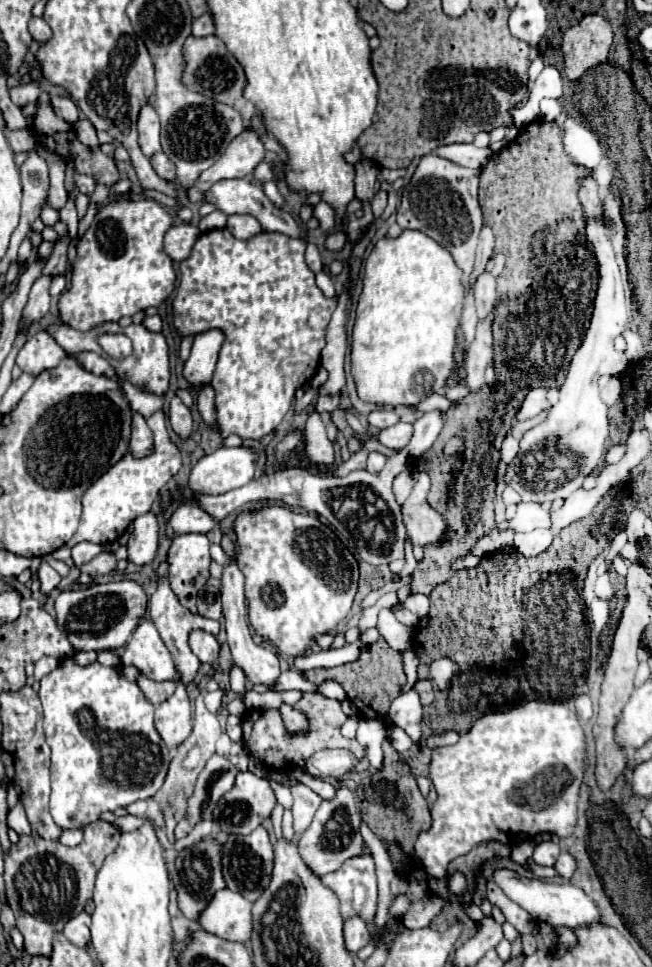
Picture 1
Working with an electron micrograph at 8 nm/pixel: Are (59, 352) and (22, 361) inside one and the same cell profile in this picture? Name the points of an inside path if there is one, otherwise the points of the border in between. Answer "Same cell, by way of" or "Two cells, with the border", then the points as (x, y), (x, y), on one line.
Same cell, by way of (32, 359), (22, 359)

